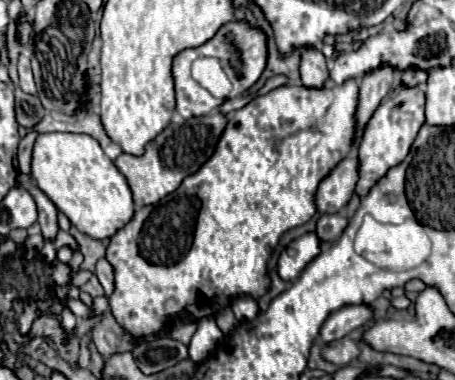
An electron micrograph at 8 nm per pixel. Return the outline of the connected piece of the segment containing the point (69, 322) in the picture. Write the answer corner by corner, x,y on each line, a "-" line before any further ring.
64,310
64,312
62,312
60,328
66,332
66,336
72,336
72,334
76,332
76,316
74,316
70,310

